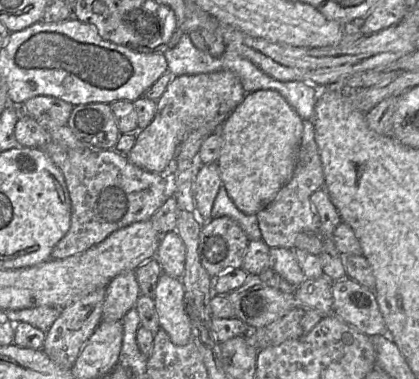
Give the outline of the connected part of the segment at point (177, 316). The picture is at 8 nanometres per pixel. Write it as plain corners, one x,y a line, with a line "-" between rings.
162,273
155,289
154,303
159,326
168,334
171,342
177,346
188,344
191,340
191,323
181,279

